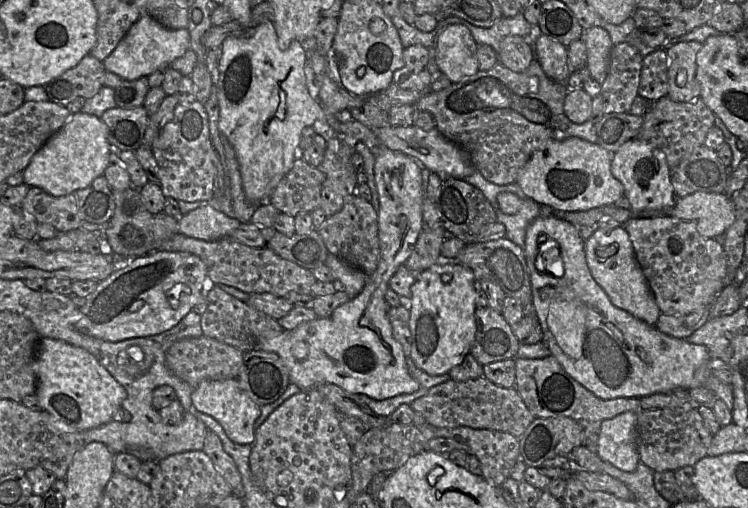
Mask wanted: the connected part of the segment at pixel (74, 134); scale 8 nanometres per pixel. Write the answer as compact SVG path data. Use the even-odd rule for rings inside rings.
M84 112L72 114L22 171L24 183L39 187L53 196L65 196L88 187L109 165L114 149L107 136L107 127L101 118Z

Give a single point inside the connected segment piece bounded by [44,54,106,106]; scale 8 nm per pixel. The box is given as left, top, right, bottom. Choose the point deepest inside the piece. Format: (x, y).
(84, 80)

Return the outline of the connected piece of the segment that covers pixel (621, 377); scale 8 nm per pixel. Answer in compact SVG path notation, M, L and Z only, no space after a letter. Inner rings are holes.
M539 216L527 228L523 252L529 271L534 312L542 328L542 341L550 350L550 355L554 356L564 370L584 388L602 399L614 399L641 398L655 393L669 393L676 389L705 386L712 390L718 399L723 400L728 408L732 408L731 385L722 383L710 373L706 365L711 356L704 345L666 335L655 326L648 325L611 302L607 293L591 275L586 262L584 239L577 226L557 217ZM549 238L560 246L564 264L564 274L561 277L542 273L536 267L540 247Z

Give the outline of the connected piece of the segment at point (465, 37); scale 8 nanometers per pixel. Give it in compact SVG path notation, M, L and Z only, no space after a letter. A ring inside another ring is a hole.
M461 24L446 26L436 39L436 63L452 83L479 71L477 43Z

